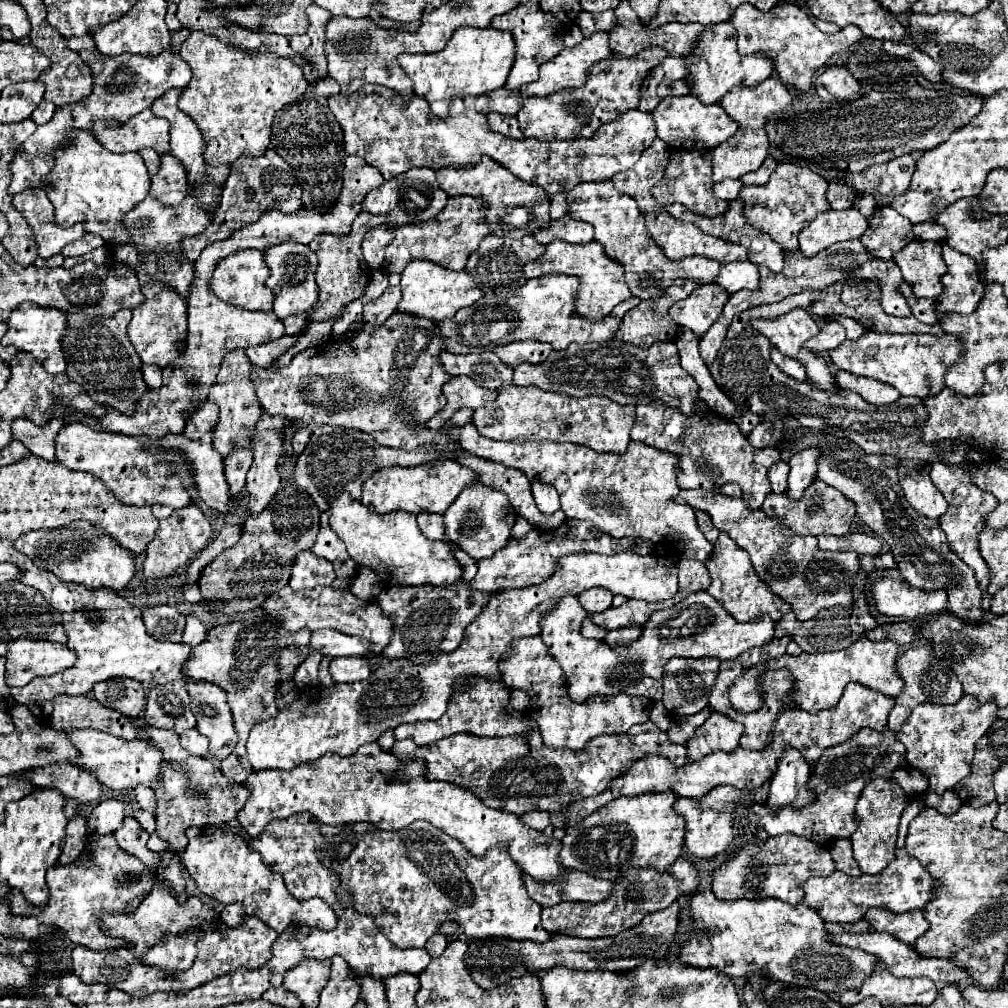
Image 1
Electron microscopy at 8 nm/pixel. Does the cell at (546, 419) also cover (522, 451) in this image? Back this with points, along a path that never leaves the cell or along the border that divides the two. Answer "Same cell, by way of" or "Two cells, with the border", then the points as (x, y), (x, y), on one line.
Two cells, with the border (471, 421), (485, 438), (491, 438), (491, 440), (575, 443), (588, 446), (591, 450), (596, 450), (597, 452), (618, 454)

